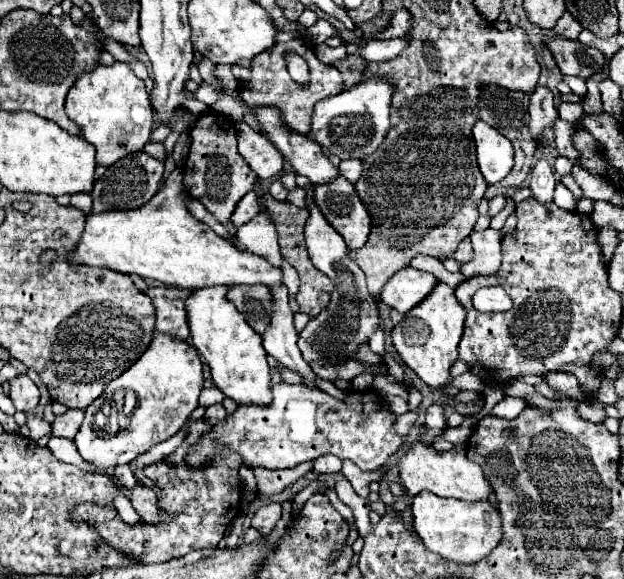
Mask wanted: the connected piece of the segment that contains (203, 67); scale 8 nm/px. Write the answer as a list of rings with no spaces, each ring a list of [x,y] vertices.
[[[202,58],[202,62],[200,62],[200,66],[198,66],[198,70],[200,70],[200,76],[202,76],[202,80],[204,82],[210,82],[210,84],[220,84],[218,80],[216,80],[216,76],[214,76],[214,64],[212,62],[208,62],[206,58]]]

